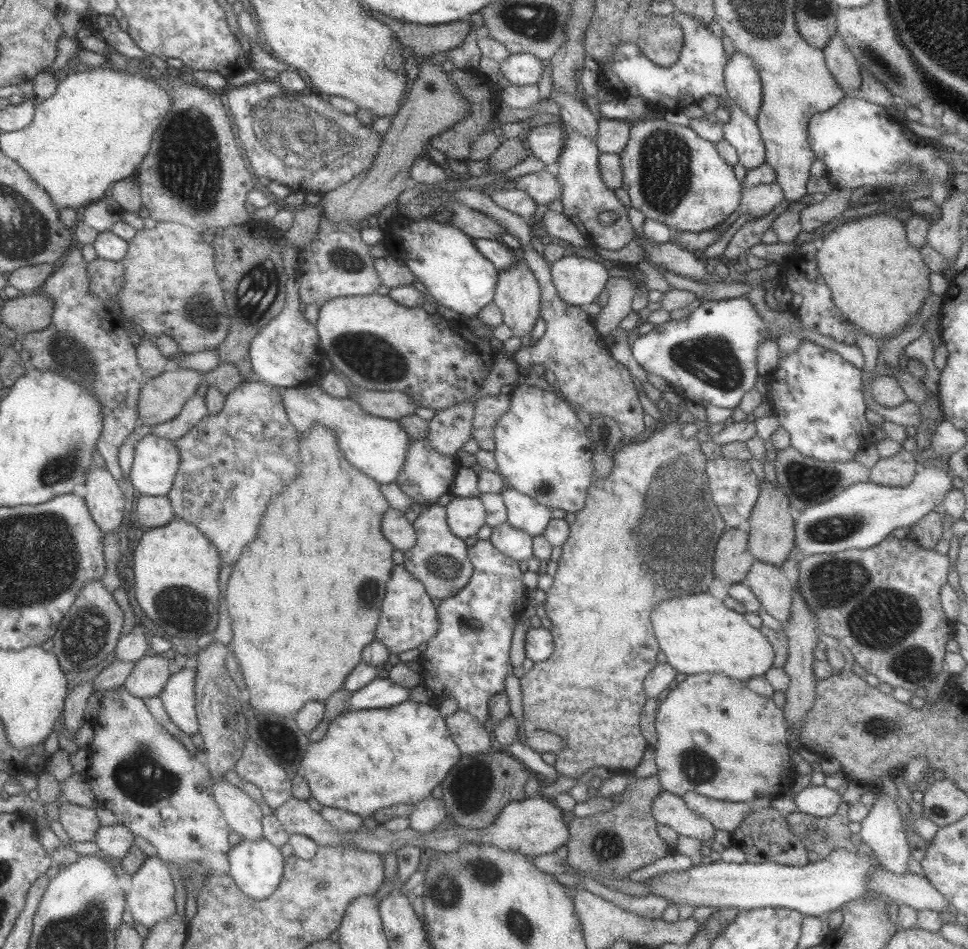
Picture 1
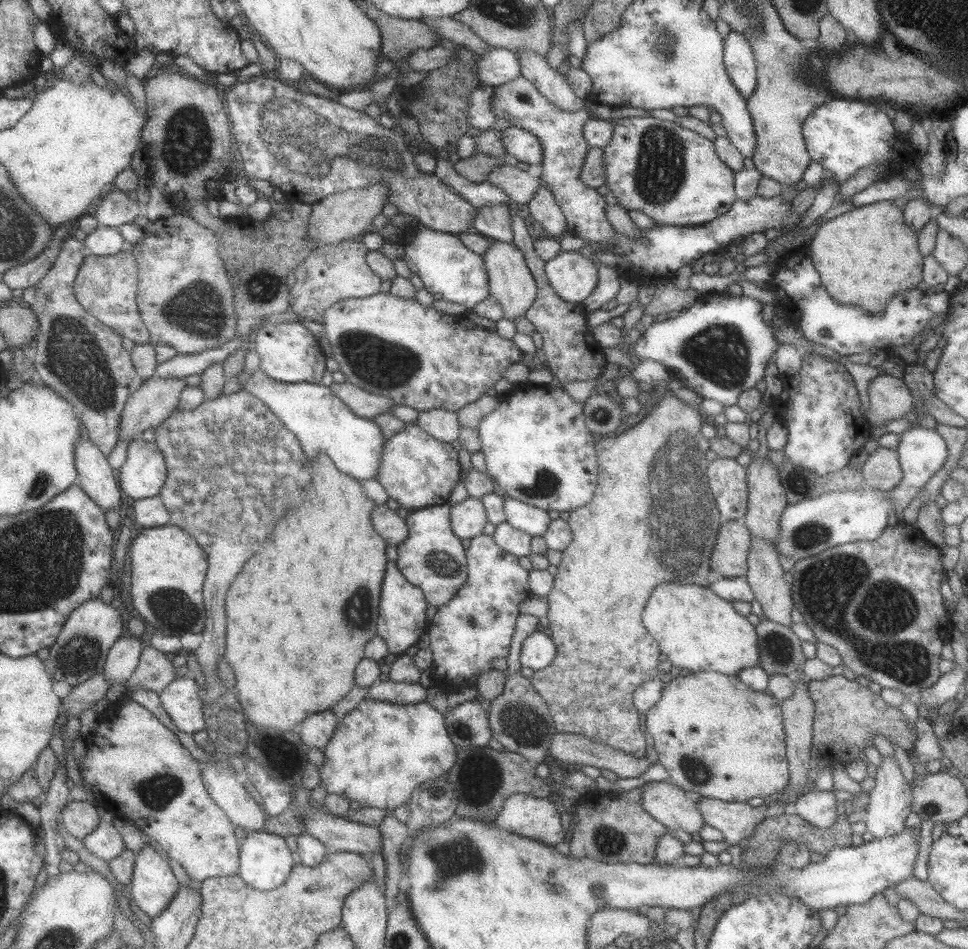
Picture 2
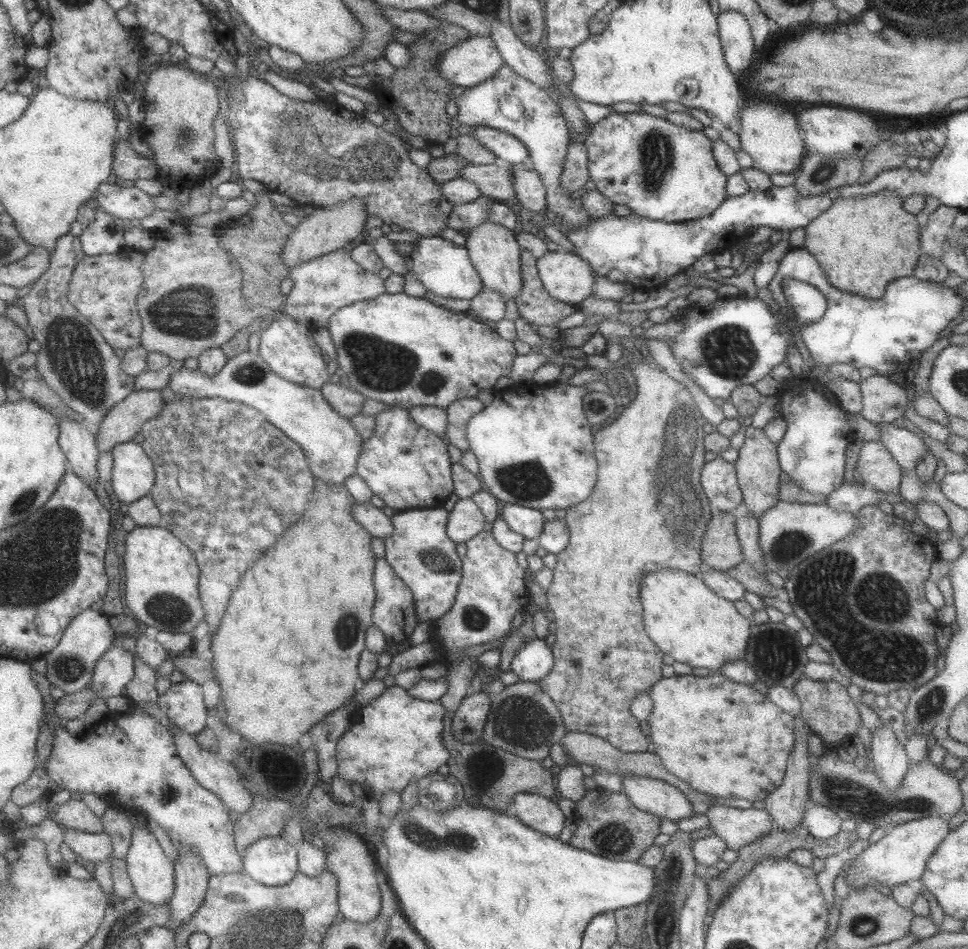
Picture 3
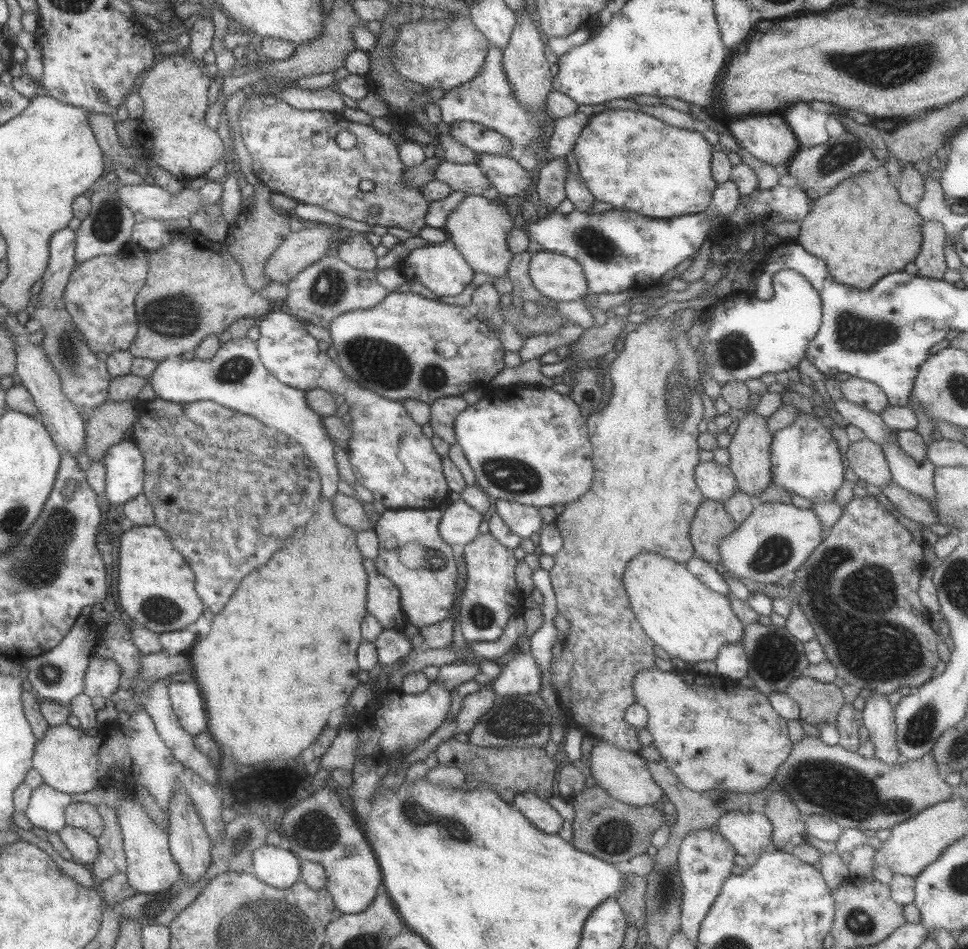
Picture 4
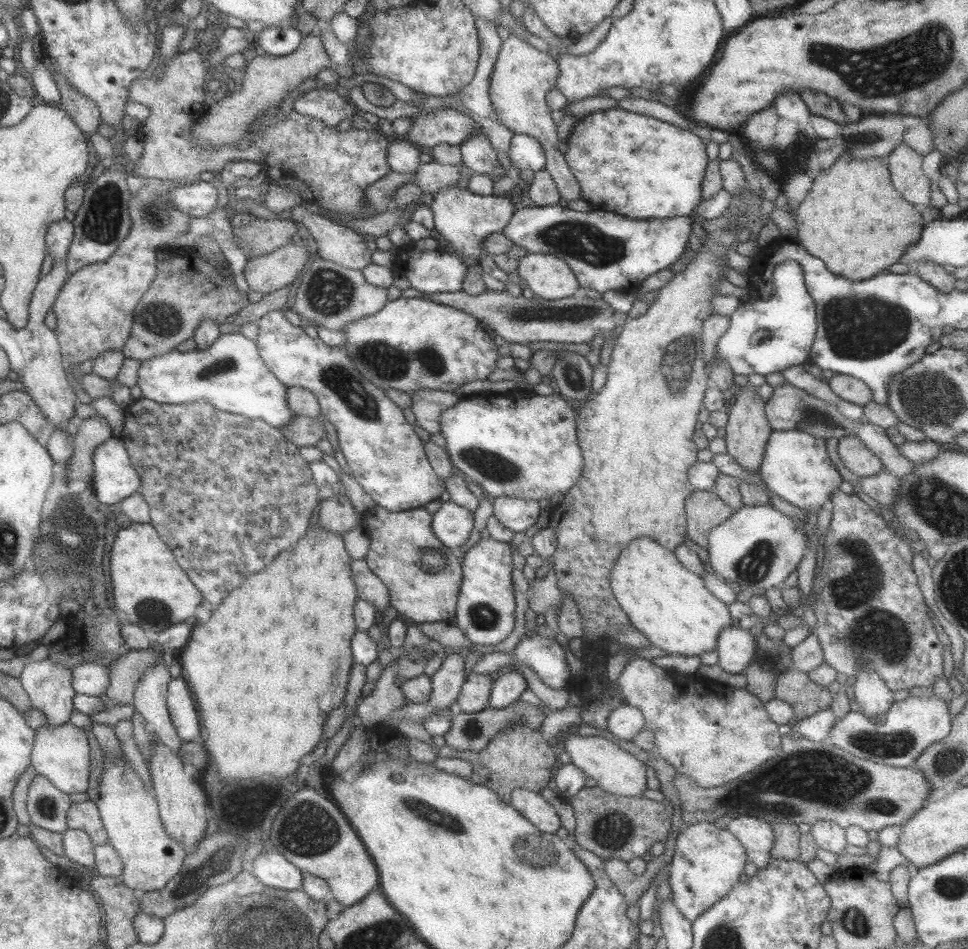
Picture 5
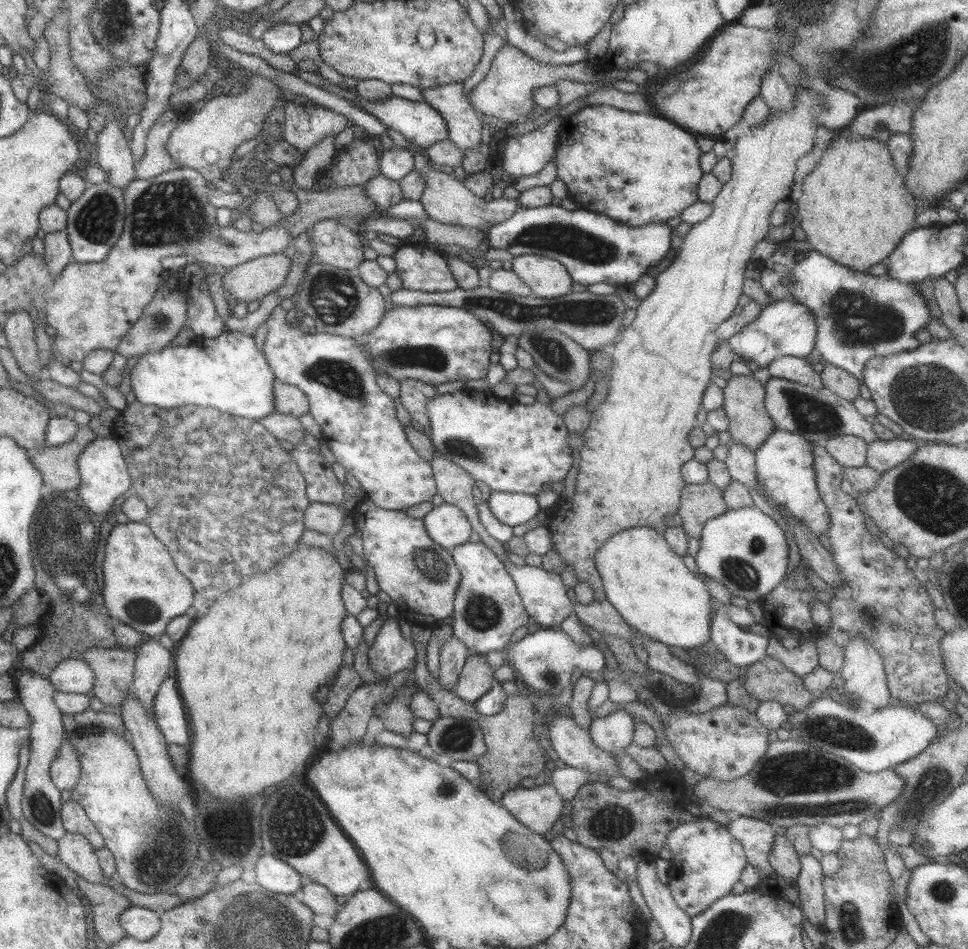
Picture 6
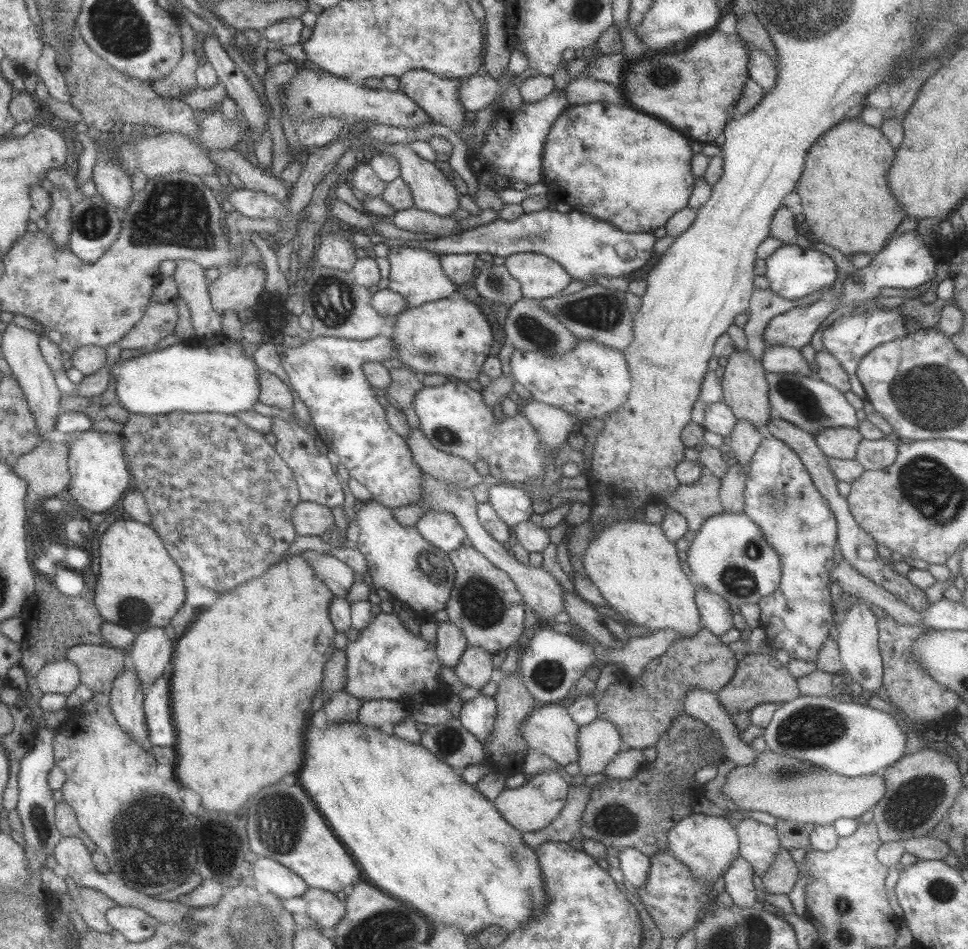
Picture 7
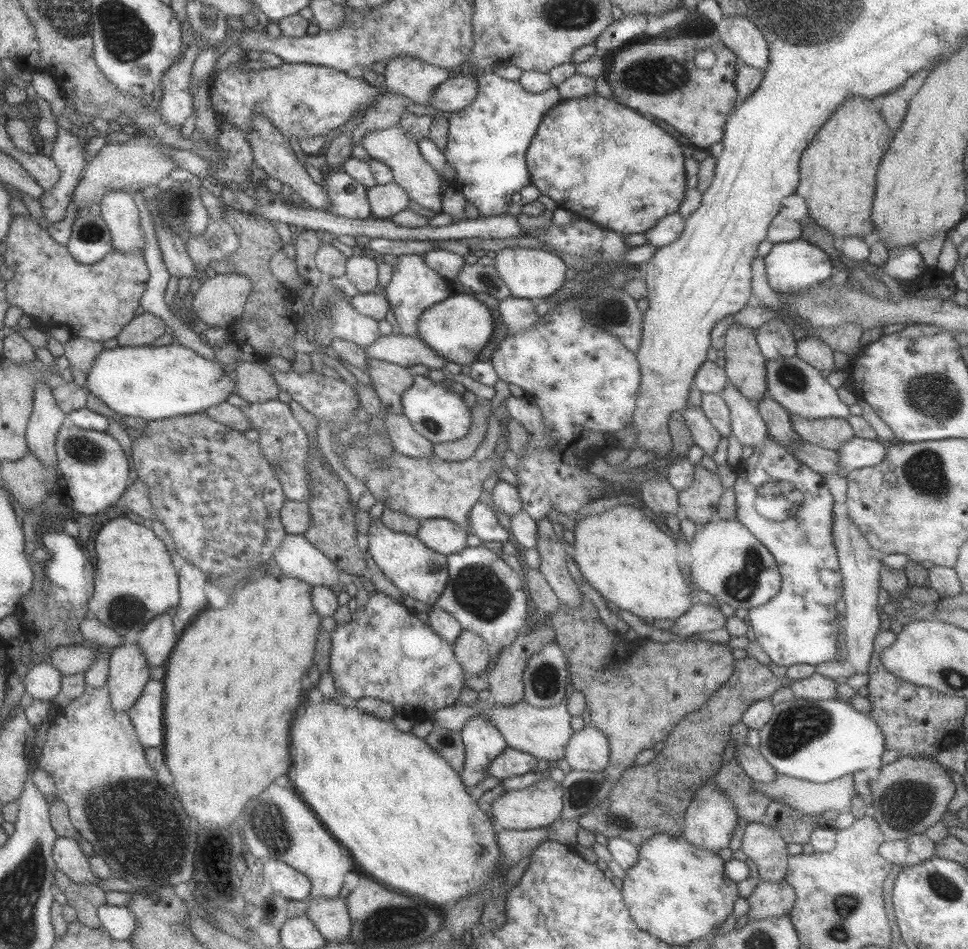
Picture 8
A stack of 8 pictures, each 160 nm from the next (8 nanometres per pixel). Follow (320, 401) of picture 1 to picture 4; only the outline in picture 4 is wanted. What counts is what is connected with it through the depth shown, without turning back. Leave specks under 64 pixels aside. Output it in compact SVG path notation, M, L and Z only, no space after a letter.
M247 336L235 338L223 342L219 349L209 359L194 357L188 360L182 356L168 357L158 362L154 372L148 377L149 383L156 392L159 399L175 403L193 403L200 400L214 400L230 410L250 414L258 418L262 424L278 429L288 436L294 437L304 448L311 461L315 464L316 470L321 476L321 496L332 499L338 493L339 472L336 460L334 460L333 446L338 445L327 435L320 416L314 412L306 402L306 392L280 382L266 367L259 357L256 341L250 340Z

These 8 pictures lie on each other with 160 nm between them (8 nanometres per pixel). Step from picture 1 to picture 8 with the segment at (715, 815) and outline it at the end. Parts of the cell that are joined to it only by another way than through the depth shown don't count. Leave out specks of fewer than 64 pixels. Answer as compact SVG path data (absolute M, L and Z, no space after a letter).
M763 822L748 823L740 849L758 867L759 879L780 882L788 873L788 843L782 835Z

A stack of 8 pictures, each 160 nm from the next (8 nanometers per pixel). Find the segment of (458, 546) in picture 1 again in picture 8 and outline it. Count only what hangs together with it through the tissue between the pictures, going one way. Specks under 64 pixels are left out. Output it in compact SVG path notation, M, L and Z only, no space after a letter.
M380 518L371 521L369 552L380 570L402 592L426 605L434 606L446 588L449 579L447 556L428 548L417 535L390 530Z

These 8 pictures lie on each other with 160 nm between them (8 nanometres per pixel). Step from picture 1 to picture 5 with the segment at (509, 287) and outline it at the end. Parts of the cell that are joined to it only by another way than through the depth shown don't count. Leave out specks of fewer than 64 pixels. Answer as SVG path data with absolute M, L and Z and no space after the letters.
M450 186L436 192L430 208L433 212L435 229L444 236L450 250L457 250L480 265L481 258L488 253L482 249L482 241L492 233L500 233L510 222L515 204L500 195L480 196L470 190Z

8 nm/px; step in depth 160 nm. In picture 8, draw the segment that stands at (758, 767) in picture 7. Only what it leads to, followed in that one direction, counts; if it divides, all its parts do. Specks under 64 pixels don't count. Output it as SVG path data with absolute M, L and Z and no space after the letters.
M779 774L771 782L756 782L751 780L753 784L753 791L767 794L772 801L784 801L789 804L793 809L796 809L799 813L816 816L826 811L849 812L851 807L851 800L859 795L854 789L854 781L851 774L841 776L840 778L831 780L830 782L820 784L810 782L809 780L802 780L794 778L792 776L786 776L785 774Z

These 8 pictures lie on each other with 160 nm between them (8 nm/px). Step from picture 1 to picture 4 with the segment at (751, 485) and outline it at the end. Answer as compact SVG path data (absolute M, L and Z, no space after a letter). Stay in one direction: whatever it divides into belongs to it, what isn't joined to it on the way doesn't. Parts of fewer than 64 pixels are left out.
M714 461L700 462L694 471L695 481L706 499L722 501L730 498L738 488L729 465Z

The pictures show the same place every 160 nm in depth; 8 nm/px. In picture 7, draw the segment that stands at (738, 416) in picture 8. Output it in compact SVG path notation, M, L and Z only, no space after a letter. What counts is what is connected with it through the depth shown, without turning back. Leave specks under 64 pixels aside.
M738 419L731 432L731 451L737 456L737 462L750 462L759 444L765 439L766 432L752 421Z

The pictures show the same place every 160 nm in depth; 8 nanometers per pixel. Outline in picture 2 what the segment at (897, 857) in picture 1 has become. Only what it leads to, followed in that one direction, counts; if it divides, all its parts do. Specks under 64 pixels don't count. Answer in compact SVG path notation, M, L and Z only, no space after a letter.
M895 755L882 756L881 764L877 767L875 787L868 794L867 818L864 820L867 824L867 831L871 832L876 839L902 832L902 829L906 827L906 818L911 812L912 791Z

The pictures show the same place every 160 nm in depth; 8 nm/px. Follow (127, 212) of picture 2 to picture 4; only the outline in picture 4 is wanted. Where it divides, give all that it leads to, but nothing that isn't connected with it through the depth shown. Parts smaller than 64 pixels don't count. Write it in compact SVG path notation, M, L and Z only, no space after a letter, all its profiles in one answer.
M222 180L208 181L200 190L191 190L188 186L178 192L178 196L172 196L170 192L166 192L160 186L152 186L152 184L138 184L138 186L120 186L116 191L116 196L126 206L129 206L134 212L141 212L148 219L156 220L176 220L180 218L190 218L195 211L202 209L205 206L211 206L222 198L224 186Z

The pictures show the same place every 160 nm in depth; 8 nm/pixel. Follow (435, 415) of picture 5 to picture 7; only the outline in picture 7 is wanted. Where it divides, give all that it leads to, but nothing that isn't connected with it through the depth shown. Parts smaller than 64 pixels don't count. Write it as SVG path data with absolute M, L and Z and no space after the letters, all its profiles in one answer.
M395 364L388 365L388 369L391 376L390 384L387 386L388 393L398 402L398 406L406 415L409 424L412 427L420 428L413 401L424 386L421 375L412 372L409 368L400 368Z

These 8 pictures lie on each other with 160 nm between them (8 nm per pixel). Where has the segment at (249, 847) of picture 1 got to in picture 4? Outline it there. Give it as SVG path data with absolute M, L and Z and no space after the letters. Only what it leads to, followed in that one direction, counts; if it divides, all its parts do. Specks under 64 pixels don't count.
M266 844L253 852L250 872L274 888L290 888L300 880L301 863L288 849Z

